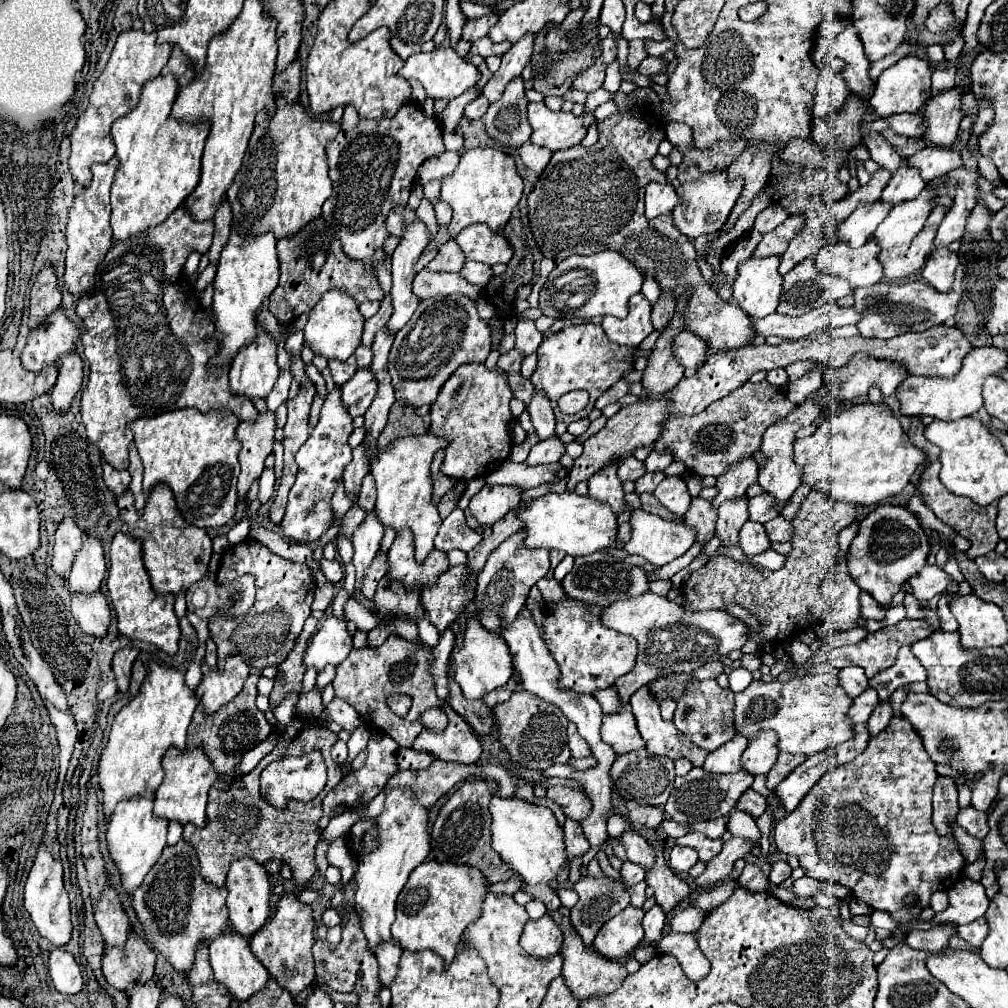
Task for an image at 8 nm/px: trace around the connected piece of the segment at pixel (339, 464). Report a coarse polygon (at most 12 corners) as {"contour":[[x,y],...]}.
{"contour":[[325,399],[297,451],[281,521],[293,543],[315,543],[351,461],[351,415]]}

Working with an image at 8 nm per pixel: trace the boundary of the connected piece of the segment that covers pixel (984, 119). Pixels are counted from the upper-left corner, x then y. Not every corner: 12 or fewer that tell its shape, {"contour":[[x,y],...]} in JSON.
{"contour":[[989,101],[979,103],[979,119],[973,127],[975,135],[981,135],[993,119],[993,107]]}

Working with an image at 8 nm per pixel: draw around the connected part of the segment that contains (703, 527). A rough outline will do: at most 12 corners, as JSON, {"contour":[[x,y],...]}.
{"contour":[[701,497],[691,501],[683,523],[695,529],[695,541],[715,537],[715,509]]}

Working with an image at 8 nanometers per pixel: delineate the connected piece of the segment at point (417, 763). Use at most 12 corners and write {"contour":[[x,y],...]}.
{"contour":[[372,736],[361,769],[323,799],[323,815],[367,807],[387,779],[427,769],[427,751]]}

